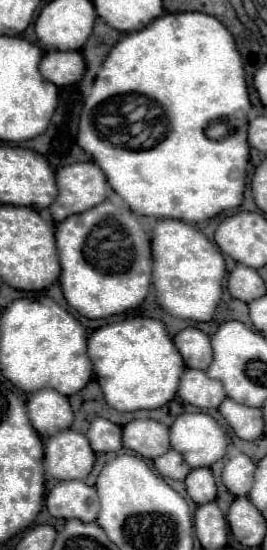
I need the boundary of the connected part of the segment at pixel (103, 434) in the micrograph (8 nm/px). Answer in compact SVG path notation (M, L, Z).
M103 417L93 419L93 423L87 431L87 439L95 453L111 453L111 451L119 451L123 447L121 427Z

